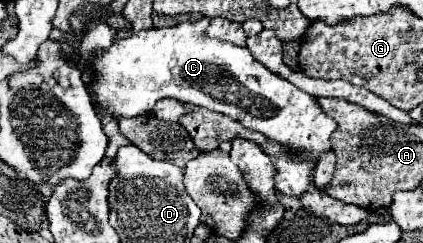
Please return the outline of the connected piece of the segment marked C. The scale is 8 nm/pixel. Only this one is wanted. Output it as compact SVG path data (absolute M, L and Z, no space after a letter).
M204 17L196 23L180 23L168 29L148 29L114 43L106 51L98 51L94 59L94 77L92 77L92 89L96 101L102 105L106 115L114 115L114 117L138 117L142 113L150 113L156 101L162 97L174 97L228 115L230 119L240 121L246 129L258 131L268 139L276 141L278 145L284 145L286 149L294 151L294 155L290 157L288 155L272 157L276 169L274 183L276 183L276 191L284 195L290 197L304 195L314 185L314 171L320 157L332 149L330 135L336 129L336 121L322 111L318 97L298 89L288 79L274 75L268 67L258 63L246 47L242 49L228 41L206 37L204 31L208 25L208 19Z

